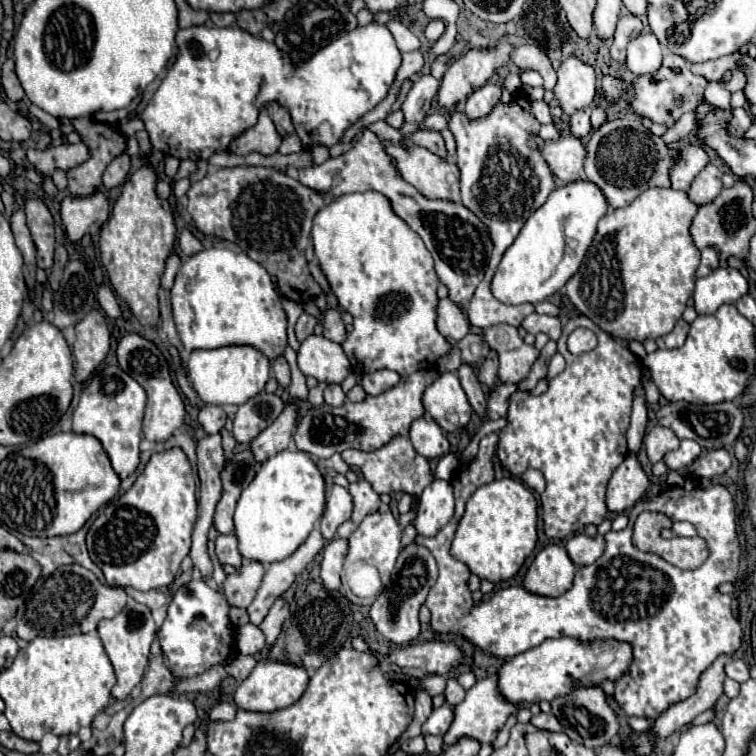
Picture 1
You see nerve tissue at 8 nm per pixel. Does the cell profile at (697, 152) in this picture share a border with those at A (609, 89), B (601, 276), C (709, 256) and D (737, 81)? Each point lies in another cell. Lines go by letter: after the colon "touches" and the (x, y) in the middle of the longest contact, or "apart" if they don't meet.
A: apart
B: touches (678, 189)
C: apart
D: apart

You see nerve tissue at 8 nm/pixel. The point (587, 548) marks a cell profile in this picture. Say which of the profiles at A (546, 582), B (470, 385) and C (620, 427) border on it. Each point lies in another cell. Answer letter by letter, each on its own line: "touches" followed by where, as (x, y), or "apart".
A: touches (569, 556)
B: apart
C: touches (573, 534)

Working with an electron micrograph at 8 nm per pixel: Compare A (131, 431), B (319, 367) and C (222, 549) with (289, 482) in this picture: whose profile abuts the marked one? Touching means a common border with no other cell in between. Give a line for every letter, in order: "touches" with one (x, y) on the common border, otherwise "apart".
A: apart
B: apart
C: touches (238, 545)

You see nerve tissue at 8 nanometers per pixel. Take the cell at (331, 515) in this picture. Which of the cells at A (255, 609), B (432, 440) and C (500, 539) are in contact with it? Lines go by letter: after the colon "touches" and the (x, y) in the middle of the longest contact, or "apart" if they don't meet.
A: touches (321, 534)
B: apart
C: apart

